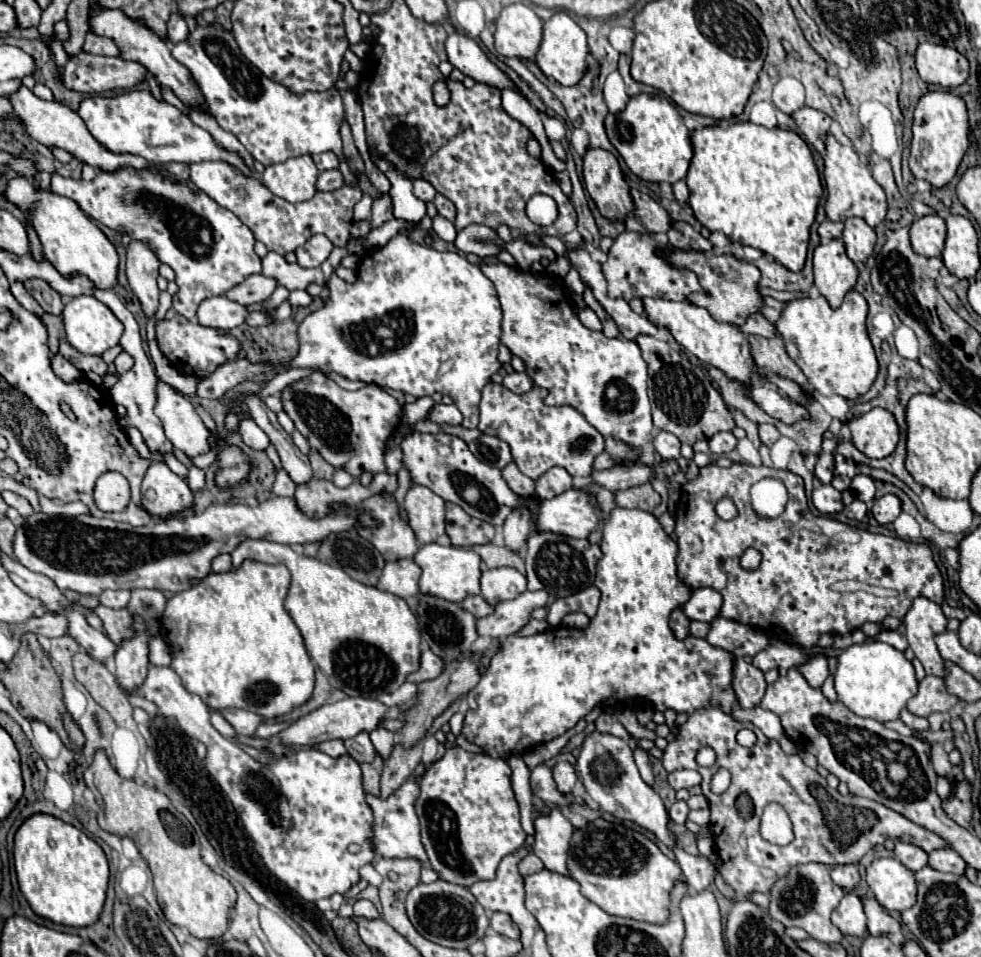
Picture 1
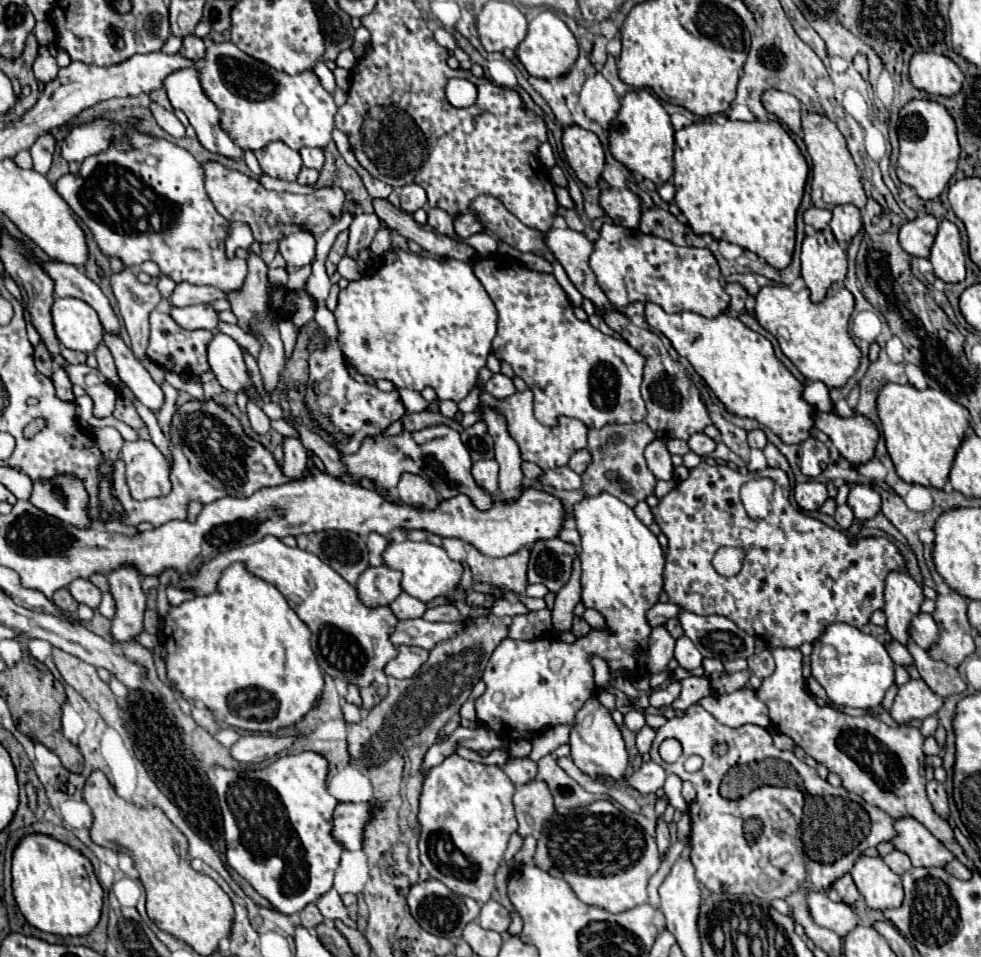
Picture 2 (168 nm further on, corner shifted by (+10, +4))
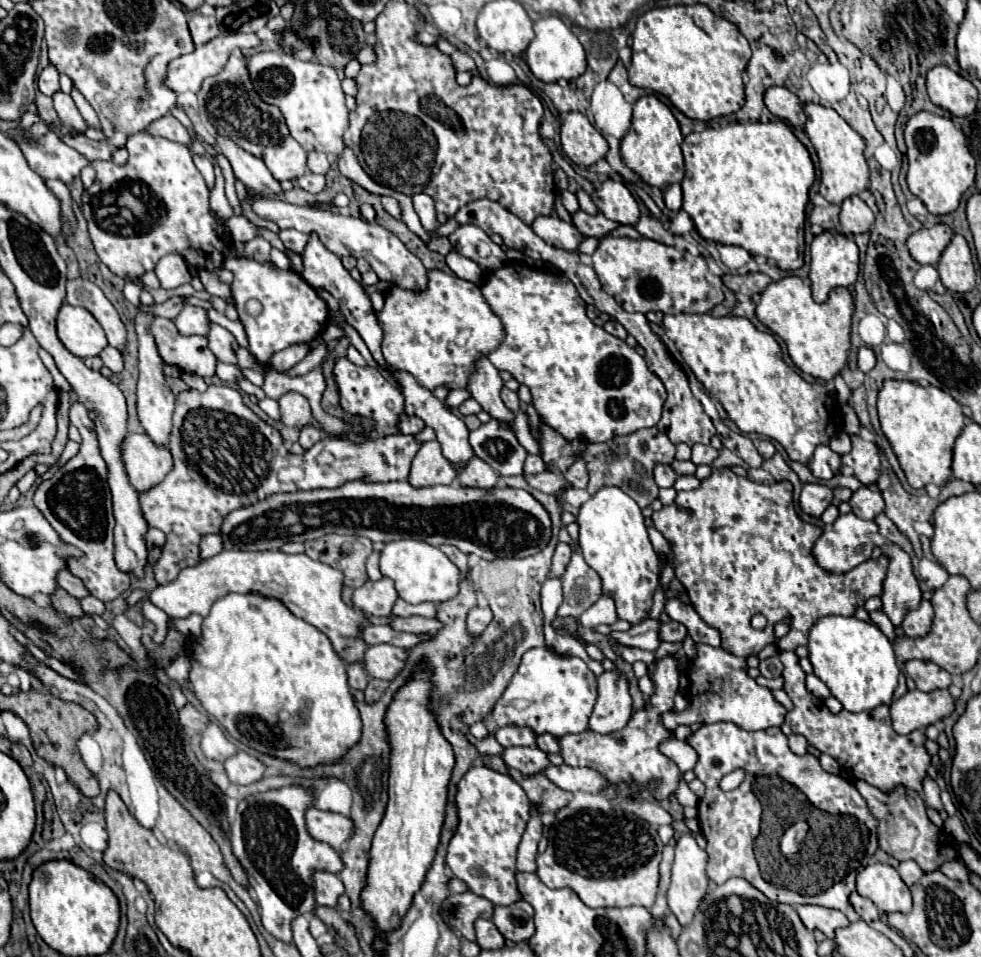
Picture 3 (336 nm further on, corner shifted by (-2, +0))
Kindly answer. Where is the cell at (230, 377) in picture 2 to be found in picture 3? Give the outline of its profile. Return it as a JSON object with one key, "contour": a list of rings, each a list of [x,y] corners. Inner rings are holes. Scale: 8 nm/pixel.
{"contour":[[[212,323],[212,327],[210,327],[208,347],[216,355],[218,361],[222,361],[222,363],[238,363],[238,357],[236,357],[236,351],[240,349],[238,341],[234,339],[234,335],[228,329],[224,329],[224,327],[216,325],[216,323]]]}

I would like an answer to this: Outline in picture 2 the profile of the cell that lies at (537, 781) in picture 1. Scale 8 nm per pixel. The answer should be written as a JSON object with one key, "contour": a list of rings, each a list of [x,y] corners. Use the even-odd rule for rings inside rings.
{"contour":[[[510,757],[502,769],[512,783],[528,783],[536,777],[536,763],[528,757]]]}

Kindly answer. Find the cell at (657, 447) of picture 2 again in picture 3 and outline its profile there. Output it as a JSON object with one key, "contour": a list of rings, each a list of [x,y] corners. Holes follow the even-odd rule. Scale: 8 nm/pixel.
{"contour":[[[656,465],[654,469],[654,481],[658,487],[672,487],[676,483],[676,473],[670,465]]]}

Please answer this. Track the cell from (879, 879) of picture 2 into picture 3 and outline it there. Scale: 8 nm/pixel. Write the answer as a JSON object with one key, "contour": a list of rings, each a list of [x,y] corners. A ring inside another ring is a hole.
{"contour":[[[872,863],[864,867],[856,879],[856,891],[868,897],[882,913],[908,913],[912,909],[910,889],[892,865]]]}

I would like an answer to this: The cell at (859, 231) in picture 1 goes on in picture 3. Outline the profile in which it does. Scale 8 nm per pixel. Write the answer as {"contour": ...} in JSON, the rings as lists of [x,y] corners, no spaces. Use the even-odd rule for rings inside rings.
{"contour":[[[848,197],[842,203],[840,225],[844,235],[860,235],[866,233],[874,223],[872,209],[860,197]]]}

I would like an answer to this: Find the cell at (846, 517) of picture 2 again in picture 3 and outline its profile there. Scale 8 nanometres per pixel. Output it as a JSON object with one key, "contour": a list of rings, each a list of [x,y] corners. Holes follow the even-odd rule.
{"contour":[[[848,513],[848,515],[840,515],[830,527],[824,529],[822,537],[816,541],[814,545],[814,557],[818,561],[818,565],[830,573],[844,573],[844,571],[850,571],[852,567],[864,563],[866,559],[870,559],[872,555],[872,533],[878,531],[878,525],[874,521],[866,521],[866,519],[860,519],[856,517],[854,513]]]}

